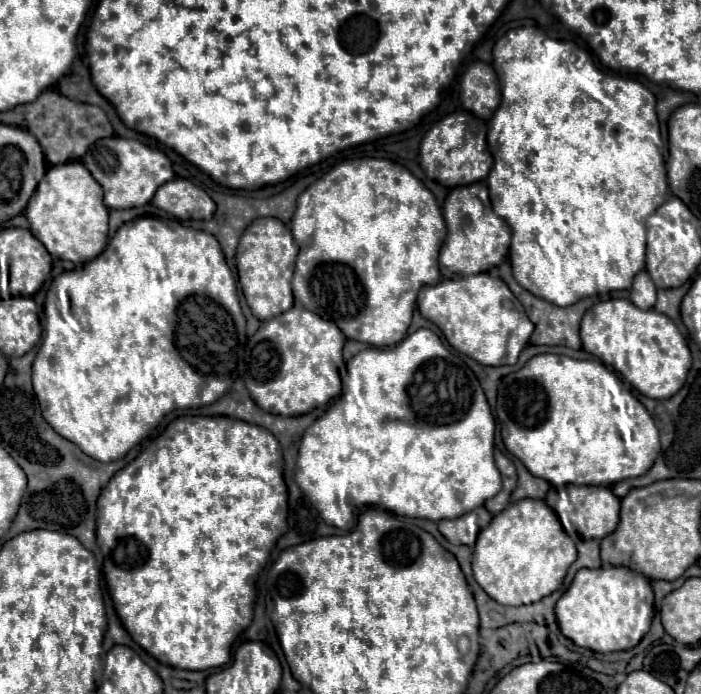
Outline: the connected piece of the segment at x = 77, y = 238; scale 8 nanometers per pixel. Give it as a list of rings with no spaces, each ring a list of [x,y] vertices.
[[[82,162],[50,166],[26,206],[30,232],[52,256],[80,265],[96,258],[108,242],[108,208],[102,204],[102,186]]]

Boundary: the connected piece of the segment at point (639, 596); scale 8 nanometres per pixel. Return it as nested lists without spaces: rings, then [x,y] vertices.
[[[604,564],[596,570],[578,570],[570,588],[556,602],[560,630],[576,646],[592,652],[618,652],[634,648],[650,630],[654,592],[650,580],[626,566]]]

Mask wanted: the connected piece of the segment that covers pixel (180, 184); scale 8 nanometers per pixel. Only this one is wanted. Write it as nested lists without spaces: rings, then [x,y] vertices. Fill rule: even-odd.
[[[174,178],[160,186],[152,204],[178,220],[210,220],[216,212],[214,200],[186,178]]]

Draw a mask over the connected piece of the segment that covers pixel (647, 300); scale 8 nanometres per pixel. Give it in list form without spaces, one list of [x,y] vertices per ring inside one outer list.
[[[646,270],[636,274],[634,286],[632,286],[632,292],[630,292],[630,300],[642,310],[648,310],[648,308],[654,306],[654,302],[656,302],[656,286],[654,286],[652,278],[648,278]]]

